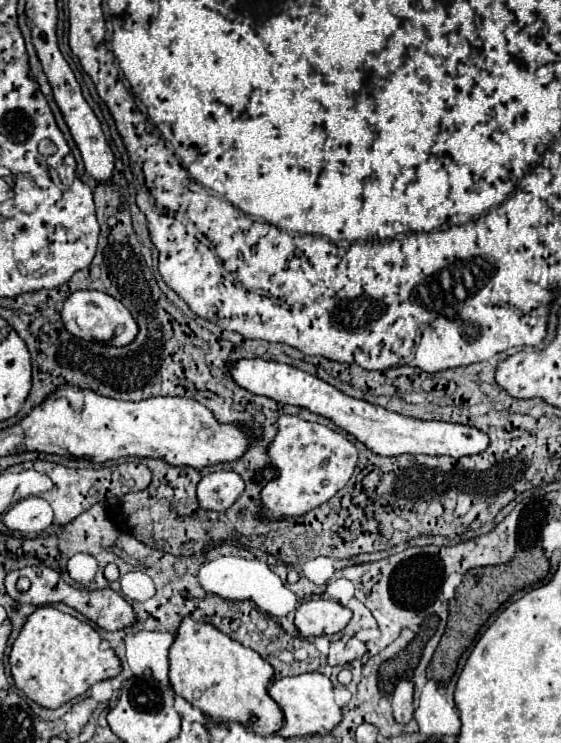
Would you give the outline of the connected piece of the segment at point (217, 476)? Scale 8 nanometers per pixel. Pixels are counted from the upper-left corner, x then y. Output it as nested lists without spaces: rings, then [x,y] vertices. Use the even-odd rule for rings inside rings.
[[[218,470],[204,476],[198,484],[198,504],[204,510],[224,512],[244,492],[244,480],[232,470]]]

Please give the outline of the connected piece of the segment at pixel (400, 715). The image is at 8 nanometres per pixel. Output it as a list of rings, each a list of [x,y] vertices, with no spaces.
[[[402,680],[394,694],[392,694],[392,710],[394,710],[394,718],[400,724],[408,724],[412,720],[414,714],[414,706],[412,706],[412,694],[414,694],[414,684],[410,680]]]

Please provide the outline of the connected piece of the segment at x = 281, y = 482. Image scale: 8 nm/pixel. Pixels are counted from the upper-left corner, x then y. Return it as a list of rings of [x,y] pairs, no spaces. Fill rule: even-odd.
[[[280,416],[278,436],[270,446],[270,460],[278,470],[278,476],[262,488],[260,506],[262,518],[274,522],[304,516],[306,512],[328,502],[348,484],[358,452],[342,432],[334,432],[318,422],[306,422],[298,416]]]

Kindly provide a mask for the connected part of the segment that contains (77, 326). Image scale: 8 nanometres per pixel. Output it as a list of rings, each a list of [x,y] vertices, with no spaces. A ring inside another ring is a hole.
[[[78,290],[70,294],[64,300],[64,308],[60,316],[66,330],[72,336],[78,336],[84,340],[100,340],[112,346],[126,346],[138,334],[138,324],[132,318],[132,314],[126,310],[126,306],[122,306],[122,302],[112,298],[110,294],[98,292],[98,290]]]

